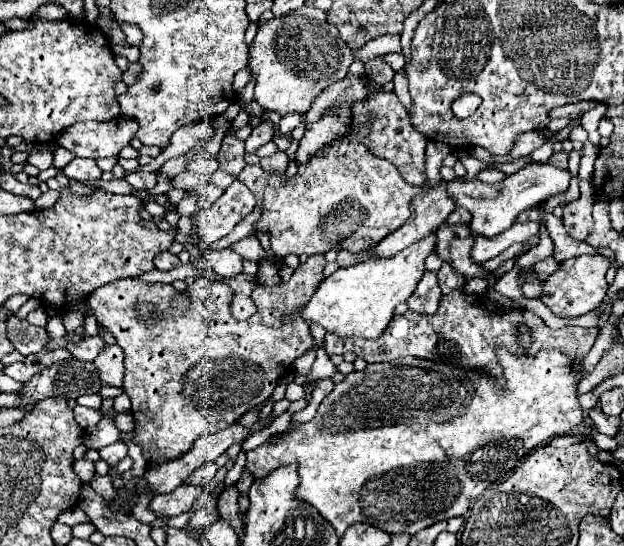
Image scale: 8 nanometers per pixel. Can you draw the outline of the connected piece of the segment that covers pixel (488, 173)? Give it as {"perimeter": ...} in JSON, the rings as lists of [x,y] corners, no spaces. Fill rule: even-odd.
{"perimeter":[[[484,168],[482,172],[478,172],[478,176],[476,176],[476,180],[480,180],[480,182],[488,182],[488,184],[496,184],[496,182],[500,182],[502,178],[505,178],[506,175],[502,174],[500,170],[496,170],[496,168]]]}

